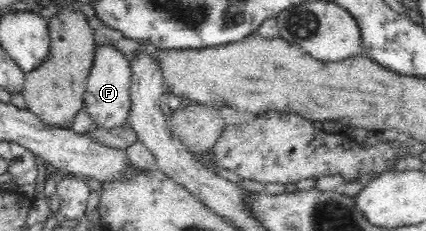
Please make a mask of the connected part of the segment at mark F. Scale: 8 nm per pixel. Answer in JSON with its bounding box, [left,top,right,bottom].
[84,46,132,130]

